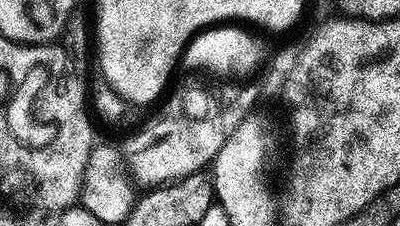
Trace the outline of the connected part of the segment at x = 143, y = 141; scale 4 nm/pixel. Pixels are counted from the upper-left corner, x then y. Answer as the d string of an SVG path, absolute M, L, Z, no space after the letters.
M207 75L188 77L191 78L180 89L170 90L171 98L169 93L158 106L159 114L128 139L127 149L125 145L128 166L147 187L165 185L206 170L214 162L217 151L225 147L225 139L229 139L229 135L233 135L233 131L237 131L237 127L254 110L251 108L259 97L259 89L255 85L224 83Z

